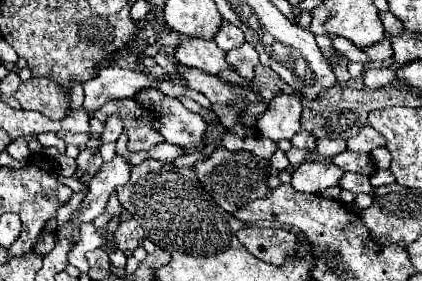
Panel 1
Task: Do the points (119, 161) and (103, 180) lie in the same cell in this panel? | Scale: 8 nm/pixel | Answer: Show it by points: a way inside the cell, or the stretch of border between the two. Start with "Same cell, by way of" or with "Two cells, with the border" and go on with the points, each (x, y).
Same cell, by way of (107, 181)

